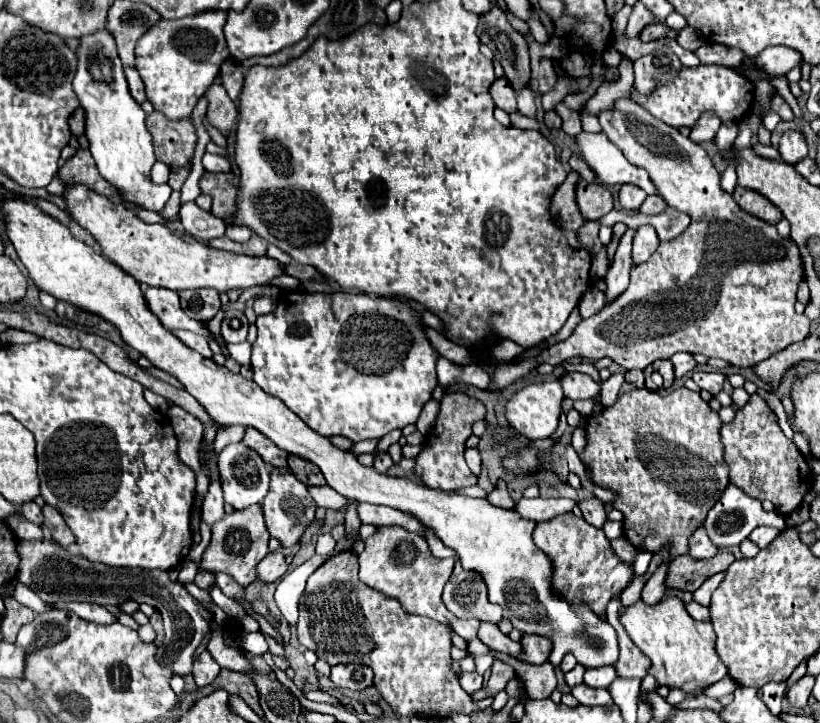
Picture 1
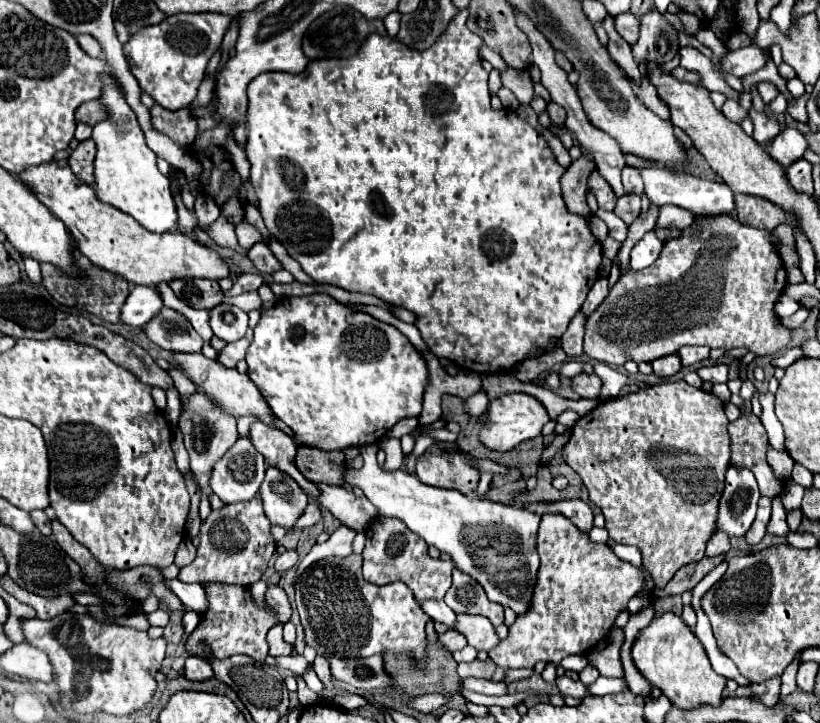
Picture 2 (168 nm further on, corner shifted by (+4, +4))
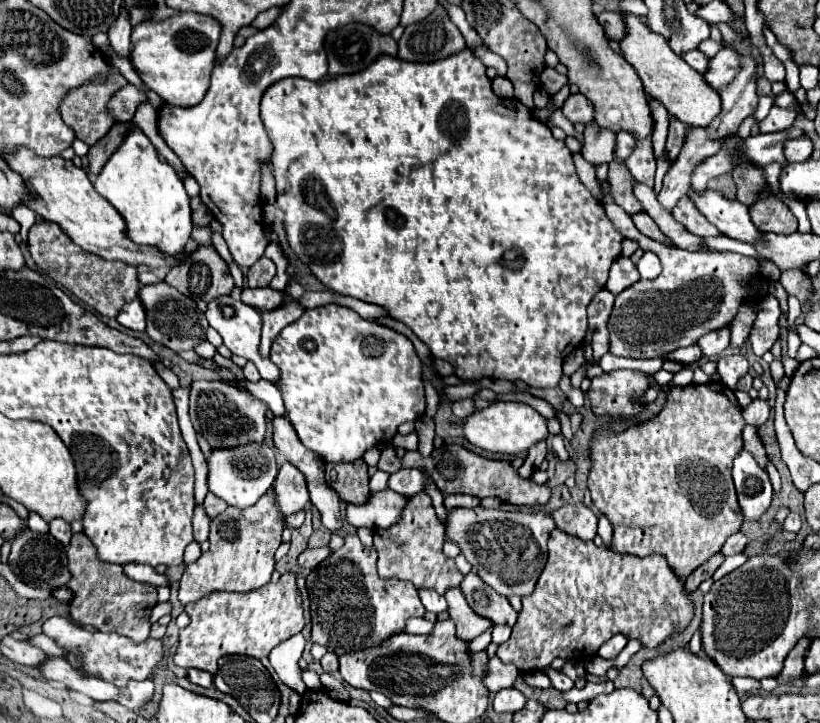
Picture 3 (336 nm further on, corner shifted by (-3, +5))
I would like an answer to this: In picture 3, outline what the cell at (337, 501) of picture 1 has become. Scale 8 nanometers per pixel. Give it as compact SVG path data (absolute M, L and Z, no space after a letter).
M385 489L379 493L373 493L371 499L365 505L347 505L347 521L355 527L367 527L367 529L379 529L379 527L391 527L391 523L399 521L399 515L403 513L403 507L407 505L407 497Z

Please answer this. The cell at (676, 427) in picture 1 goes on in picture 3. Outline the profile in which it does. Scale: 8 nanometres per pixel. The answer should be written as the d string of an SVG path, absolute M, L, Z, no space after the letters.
M709 381L705 385L687 385L687 387L677 387L675 391L671 391L671 395L667 395L667 405L663 407L663 411L653 417L651 421L645 421L641 425L629 427L623 433L607 433L607 431L597 431L595 433L595 441L593 441L593 451L591 451L591 475L589 475L589 491L591 491L591 499L595 503L595 507L611 521L613 525L613 539L609 543L609 549L615 553L631 553L631 555L665 555L667 561L671 563L671 567L675 569L675 573L681 579L687 579L699 565L703 565L707 559L711 559L715 553L721 551L723 543L727 541L727 537L731 537L733 533L737 533L741 529L743 523L743 513L735 495L735 487L733 487L733 479L731 479L731 467L733 467L733 459L739 455L739 451L743 449L743 427L745 427L745 419L743 419L743 409L735 397L735 393L729 387L723 387L723 383L717 381Z

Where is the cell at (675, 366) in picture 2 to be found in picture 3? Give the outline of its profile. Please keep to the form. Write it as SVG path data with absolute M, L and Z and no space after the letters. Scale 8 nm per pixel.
M691 345L691 347L683 347L683 349L679 349L679 351L673 351L673 353L669 355L669 359L671 359L671 361L681 361L681 363L685 363L685 365L691 365L691 363L699 361L701 355L703 355L703 353L699 351L699 345Z

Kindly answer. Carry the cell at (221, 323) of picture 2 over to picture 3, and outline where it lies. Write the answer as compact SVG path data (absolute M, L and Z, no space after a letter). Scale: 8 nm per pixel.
M223 297L223 299L213 299L209 305L207 305L207 311L205 311L205 317L209 321L209 325L213 329L219 331L219 335L223 337L223 343L235 353L235 355L241 355L245 357L247 361L255 363L259 375L263 379L267 379L269 383L277 385L279 381L279 375L281 371L277 367L273 367L273 363L267 359L267 357L261 357L259 355L259 339L261 339L261 315L253 309L253 307L247 307L243 301L235 301L231 297Z

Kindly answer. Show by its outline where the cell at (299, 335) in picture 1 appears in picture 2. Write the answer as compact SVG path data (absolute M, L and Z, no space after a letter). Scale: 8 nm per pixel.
M328 294L282 298L270 310L264 310L254 328L246 362L248 376L262 390L272 412L294 430L300 444L320 450L378 442L402 418L420 416L422 394L428 386L424 356L398 328L370 314L352 312L346 304L340 304Z

